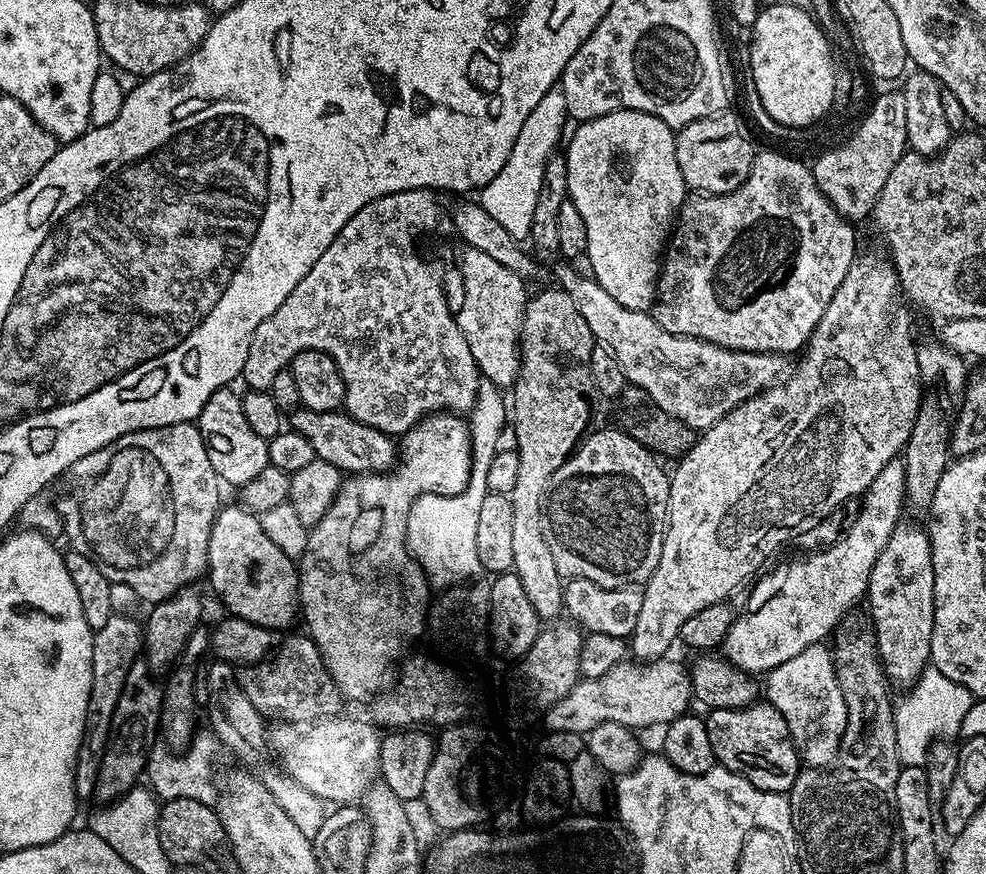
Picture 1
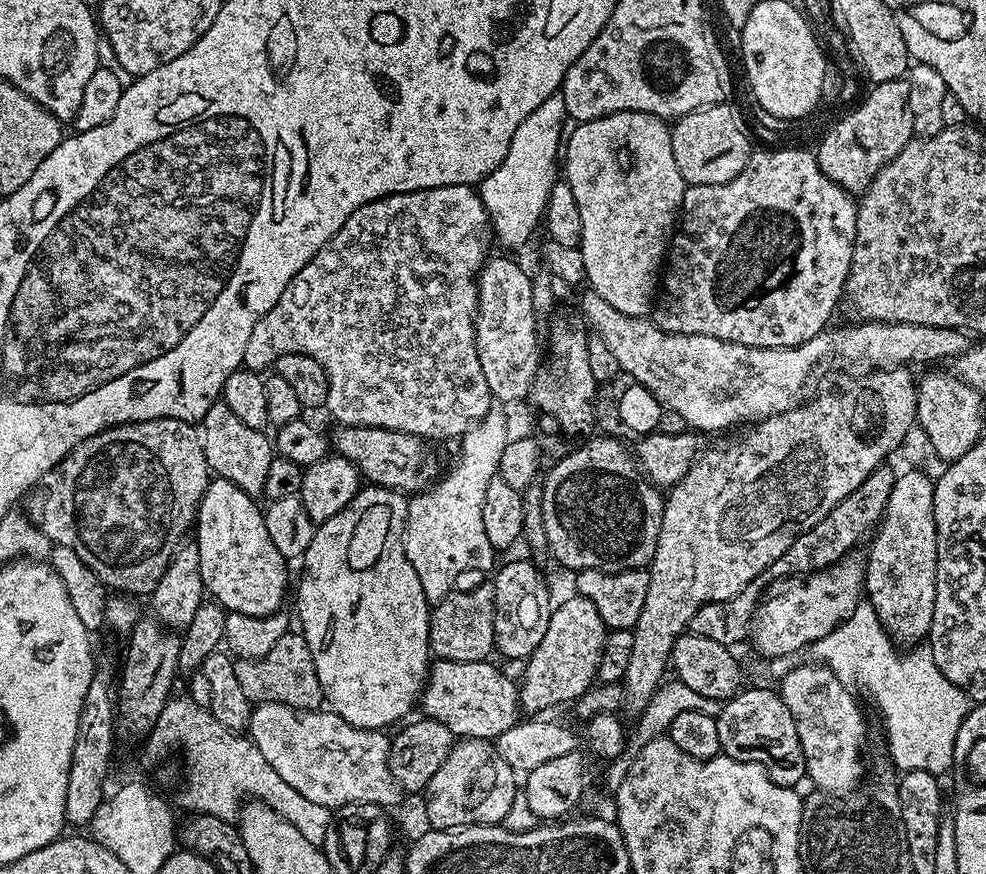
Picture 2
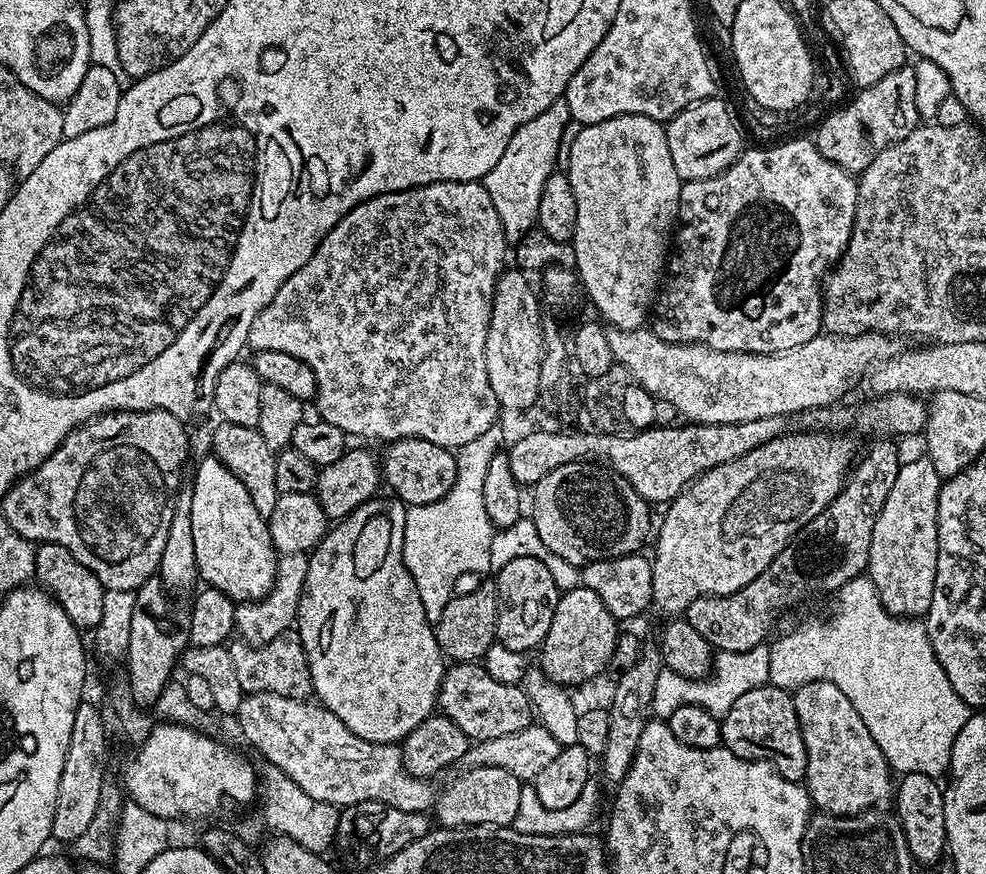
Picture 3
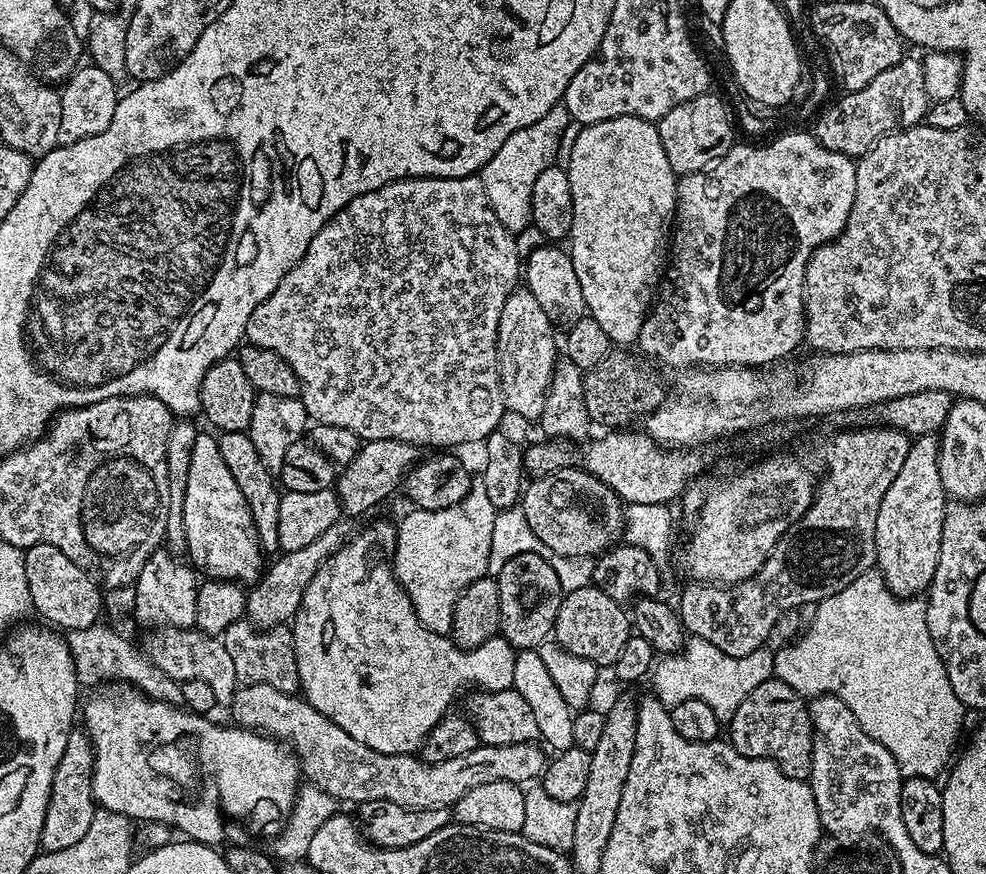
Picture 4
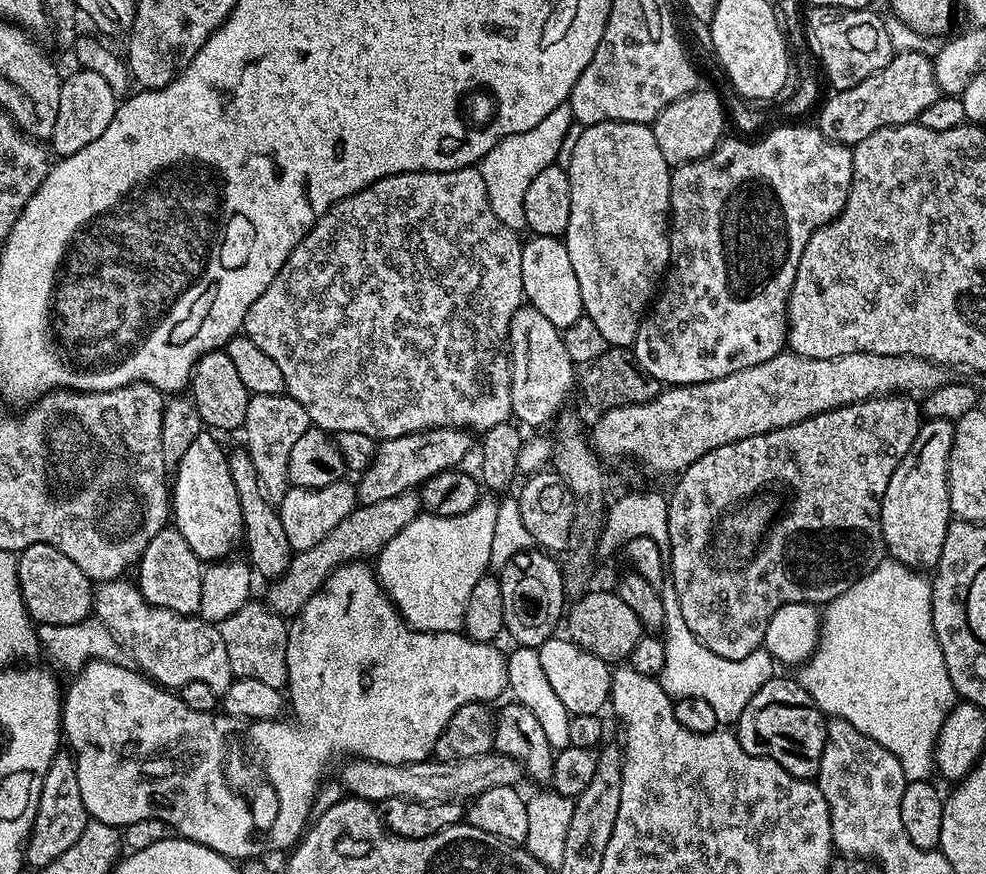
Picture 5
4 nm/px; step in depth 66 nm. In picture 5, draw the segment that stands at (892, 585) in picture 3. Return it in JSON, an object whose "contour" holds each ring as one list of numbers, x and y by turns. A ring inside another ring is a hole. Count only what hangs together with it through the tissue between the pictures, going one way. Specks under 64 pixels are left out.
{"contour":[[925,419,882,498,880,521,887,555,913,570,935,569,946,542,948,525,953,519,948,493,948,459,953,442,953,421]]}

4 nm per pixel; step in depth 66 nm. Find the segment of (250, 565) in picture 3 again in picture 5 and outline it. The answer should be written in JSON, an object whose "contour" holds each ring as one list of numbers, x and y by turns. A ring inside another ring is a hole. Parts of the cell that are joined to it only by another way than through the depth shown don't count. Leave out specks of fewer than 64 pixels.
{"contour":[[203,430,194,438,174,469,176,481,170,484,170,520,186,538,190,550,202,562,215,562,233,555,242,540,242,506,238,502,238,490,234,490,234,478,230,478,228,452,212,436]]}

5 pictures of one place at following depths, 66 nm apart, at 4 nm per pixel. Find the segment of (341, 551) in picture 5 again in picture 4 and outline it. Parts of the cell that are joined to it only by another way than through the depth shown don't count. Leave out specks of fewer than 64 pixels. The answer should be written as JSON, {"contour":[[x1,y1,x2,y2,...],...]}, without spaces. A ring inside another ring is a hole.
{"contour":[[348,518,336,520,334,526,330,526,330,530,326,530,326,534,318,534,318,538,314,538,314,542,301,546,299,550,277,555,273,559,277,560,273,564,271,561,260,579,247,589,247,619,261,630,287,625,295,617,298,606,302,602,302,594,306,590,306,586,310,586,310,578,314,578,314,574,318,574,322,562,326,562,328,557,333,556,347,542,348,537,353,535,352,524,353,521]]}

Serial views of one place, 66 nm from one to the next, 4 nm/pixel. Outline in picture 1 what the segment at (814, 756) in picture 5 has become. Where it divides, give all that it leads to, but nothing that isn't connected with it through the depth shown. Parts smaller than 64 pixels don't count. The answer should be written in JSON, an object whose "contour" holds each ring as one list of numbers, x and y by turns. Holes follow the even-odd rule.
{"contour":[[757,702,748,708,713,708,706,719,717,761,723,767,747,776,767,792,791,793,802,774,802,761,786,718,773,704]]}

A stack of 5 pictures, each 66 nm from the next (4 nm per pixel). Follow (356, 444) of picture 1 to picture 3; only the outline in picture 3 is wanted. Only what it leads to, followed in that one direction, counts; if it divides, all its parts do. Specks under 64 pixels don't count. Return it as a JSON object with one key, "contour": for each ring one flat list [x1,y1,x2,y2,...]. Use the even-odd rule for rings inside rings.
{"contour":[[410,438,394,440,382,452,382,480,393,488,395,499,401,505,413,508,426,506,430,502,438,502,438,498,446,498,458,478,456,452,451,448,434,446,434,442,426,442,426,438]]}

